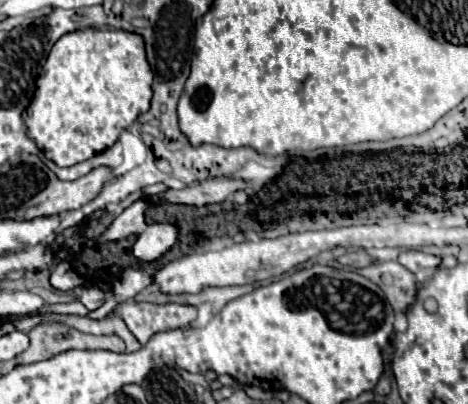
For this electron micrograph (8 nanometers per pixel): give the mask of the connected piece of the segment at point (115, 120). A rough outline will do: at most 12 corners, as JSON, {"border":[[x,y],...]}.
{"border":[[139,35],[53,45],[23,111],[57,167],[111,147],[149,111]]}

